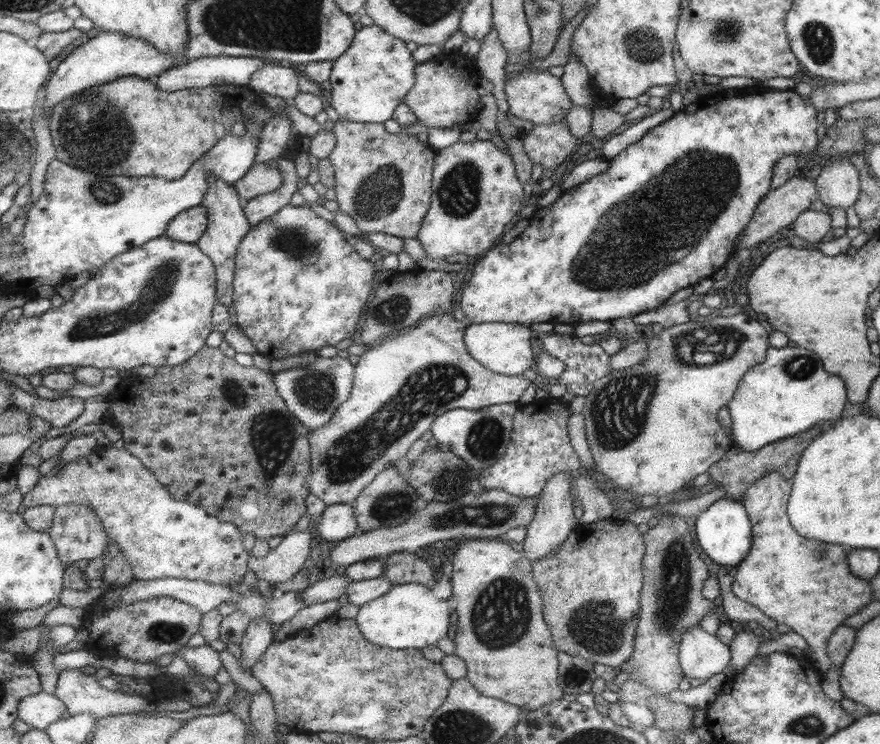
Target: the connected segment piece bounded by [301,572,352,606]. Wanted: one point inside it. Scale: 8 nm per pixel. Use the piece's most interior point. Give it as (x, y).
(332, 588)

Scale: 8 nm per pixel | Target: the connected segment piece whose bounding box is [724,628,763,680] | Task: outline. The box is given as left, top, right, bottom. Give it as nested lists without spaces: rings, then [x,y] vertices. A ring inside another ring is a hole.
[[[747,628],[739,632],[738,637],[734,638],[734,641],[729,645],[731,664],[726,667],[725,676],[732,680],[741,674],[746,665],[758,656],[758,648],[762,641],[759,632]]]

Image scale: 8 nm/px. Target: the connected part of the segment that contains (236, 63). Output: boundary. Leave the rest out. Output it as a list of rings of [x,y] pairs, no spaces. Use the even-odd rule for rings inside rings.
[[[206,56],[180,63],[151,81],[166,92],[184,90],[185,88],[206,88],[212,85],[248,85],[254,73],[258,72],[258,67],[262,67],[266,60],[254,57],[237,57],[237,56]]]

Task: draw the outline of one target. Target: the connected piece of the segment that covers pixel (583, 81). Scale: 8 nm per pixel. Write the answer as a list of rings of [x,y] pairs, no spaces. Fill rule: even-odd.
[[[571,53],[569,61],[563,67],[564,74],[561,79],[572,106],[593,106],[590,77],[584,63]]]

